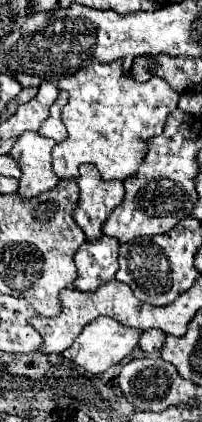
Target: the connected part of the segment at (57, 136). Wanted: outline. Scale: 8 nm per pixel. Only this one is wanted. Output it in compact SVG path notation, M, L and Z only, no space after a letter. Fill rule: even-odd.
M60 91L58 99L56 99L56 101L52 103L52 107L50 107L48 119L42 121L42 125L40 125L40 129L38 129L40 135L50 137L50 139L54 139L56 143L60 143L60 141L64 141L64 139L68 137L66 127L64 127L64 123L62 123L62 119L60 119L62 107L64 107L66 103L68 103L68 93L66 93L66 91Z

